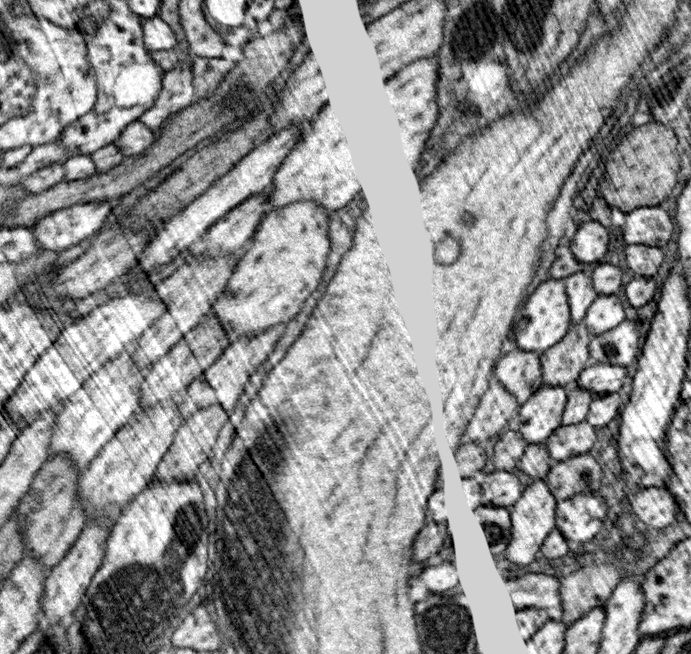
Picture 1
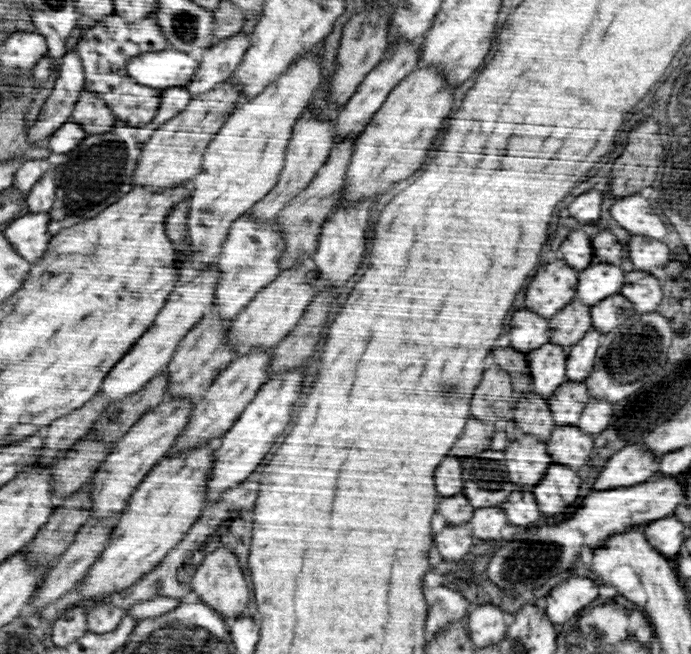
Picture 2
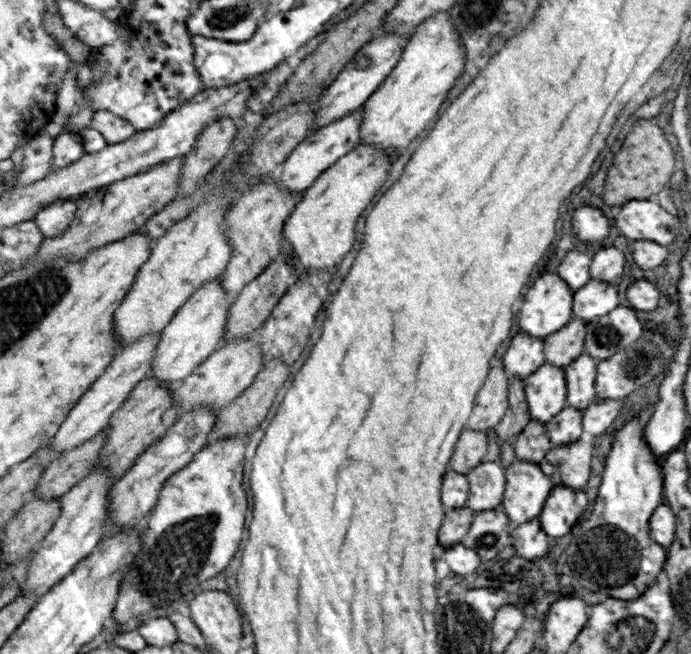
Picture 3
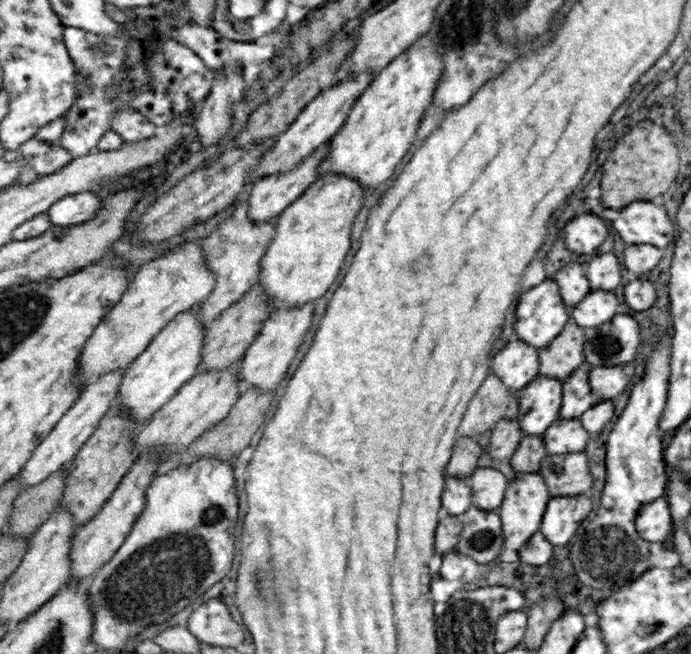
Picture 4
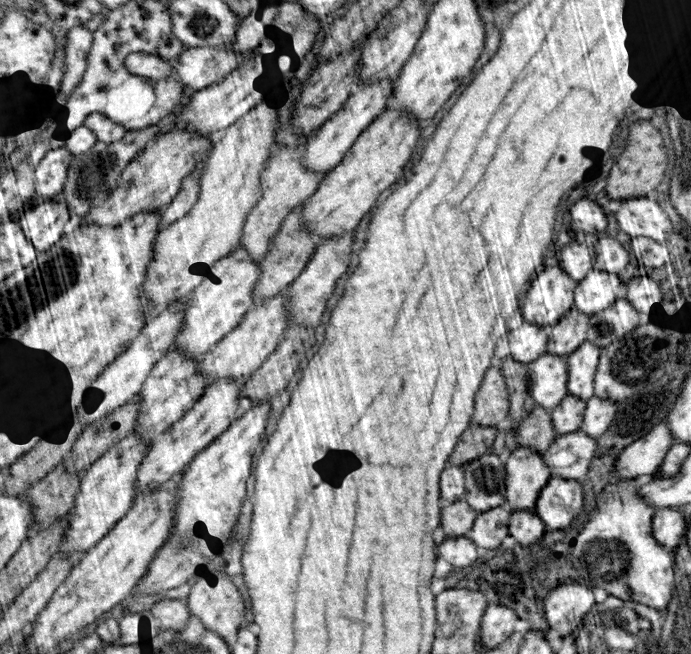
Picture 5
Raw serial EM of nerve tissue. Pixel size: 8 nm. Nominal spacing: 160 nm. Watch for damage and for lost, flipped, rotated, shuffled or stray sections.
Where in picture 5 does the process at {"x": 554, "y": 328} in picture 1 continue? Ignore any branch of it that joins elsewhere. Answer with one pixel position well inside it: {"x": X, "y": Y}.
{"x": 551, "y": 296}

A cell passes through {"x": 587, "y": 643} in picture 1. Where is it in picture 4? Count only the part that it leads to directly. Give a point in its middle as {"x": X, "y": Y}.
{"x": 557, "y": 646}

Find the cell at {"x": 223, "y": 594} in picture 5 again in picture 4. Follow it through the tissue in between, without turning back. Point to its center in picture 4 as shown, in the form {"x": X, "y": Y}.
{"x": 212, "y": 623}

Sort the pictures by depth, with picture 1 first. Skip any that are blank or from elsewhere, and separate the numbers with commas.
1, 4, 3, 5, 2

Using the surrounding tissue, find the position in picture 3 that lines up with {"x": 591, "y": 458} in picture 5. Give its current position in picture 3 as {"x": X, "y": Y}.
{"x": 591, "y": 458}

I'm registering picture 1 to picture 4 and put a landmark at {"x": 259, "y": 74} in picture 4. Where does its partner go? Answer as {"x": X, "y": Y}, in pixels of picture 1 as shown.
{"x": 239, "y": 82}

